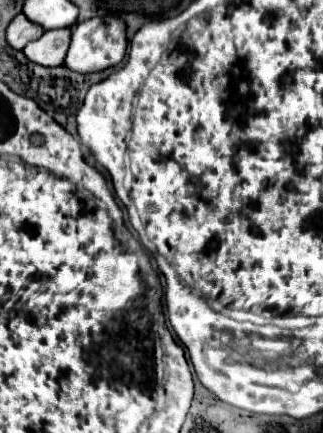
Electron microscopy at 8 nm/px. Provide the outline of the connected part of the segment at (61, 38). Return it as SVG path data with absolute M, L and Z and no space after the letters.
M56 28L56 30L46 30L42 38L30 42L24 48L24 54L42 66L62 66L64 64L64 54L68 52L72 40L72 30L70 28Z

